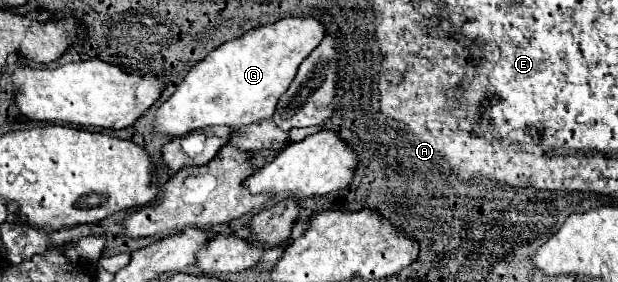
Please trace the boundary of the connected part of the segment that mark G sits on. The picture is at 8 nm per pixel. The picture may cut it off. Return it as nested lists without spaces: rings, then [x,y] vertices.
[[[287,17],[287,19],[279,19],[275,23],[251,29],[243,37],[223,43],[209,57],[199,61],[187,73],[187,77],[177,87],[177,91],[171,95],[171,99],[165,101],[157,109],[155,127],[169,137],[183,137],[191,129],[211,127],[217,123],[233,127],[233,131],[241,131],[243,127],[247,127],[251,123],[269,119],[275,111],[279,97],[291,85],[291,81],[297,73],[297,67],[321,43],[323,37],[325,37],[325,25],[319,19],[315,19],[315,17]]]

